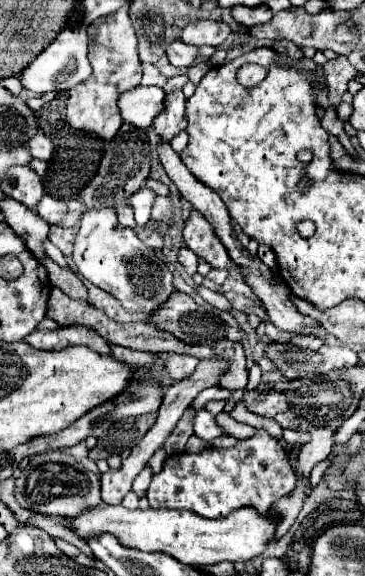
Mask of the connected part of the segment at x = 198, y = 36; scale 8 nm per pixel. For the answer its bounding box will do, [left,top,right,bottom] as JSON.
[177,19,231,47]

